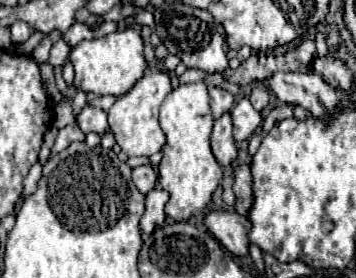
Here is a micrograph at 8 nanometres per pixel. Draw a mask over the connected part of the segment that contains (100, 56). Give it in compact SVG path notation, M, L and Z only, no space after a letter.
M133 27L105 35L101 39L81 41L71 51L69 61L75 67L75 79L73 79L75 89L81 89L85 93L91 91L95 95L113 95L113 97L125 95L143 77L147 67L147 59L143 53L143 39L139 31Z

